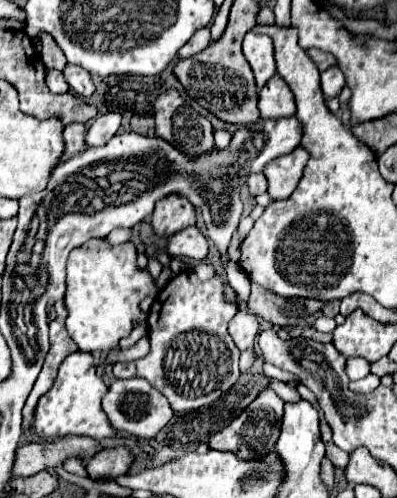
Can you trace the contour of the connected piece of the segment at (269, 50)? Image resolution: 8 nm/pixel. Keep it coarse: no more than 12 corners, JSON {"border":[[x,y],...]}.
{"border":[[249,31],[243,53],[261,89],[275,75],[273,41]]}

